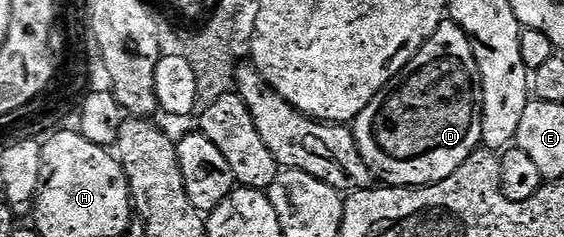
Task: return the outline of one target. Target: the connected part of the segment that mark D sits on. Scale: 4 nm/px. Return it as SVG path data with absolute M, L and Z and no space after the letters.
M445 20L435 35L419 49L419 55L415 57L409 73L398 83L400 86L396 85L382 99L383 107L375 118L375 142L383 153L384 172L392 174L395 177L392 179L398 185L432 186L435 182L445 180L456 174L484 145L483 76L476 47L462 26L452 20Z

